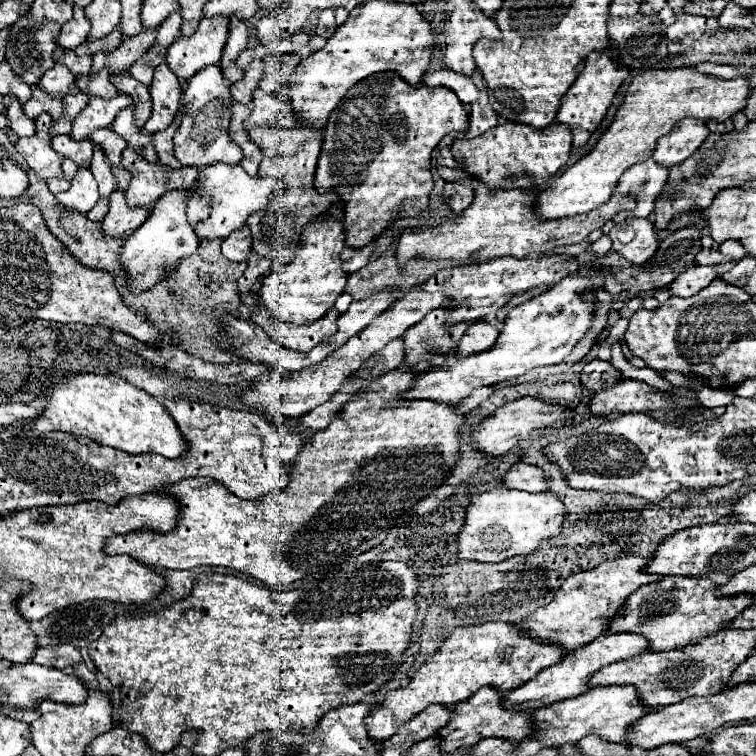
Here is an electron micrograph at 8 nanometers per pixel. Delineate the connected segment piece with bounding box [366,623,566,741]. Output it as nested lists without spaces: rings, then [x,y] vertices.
[[[482,623],[470,627],[454,629],[442,647],[430,655],[414,673],[406,687],[400,687],[392,693],[386,693],[370,715],[366,715],[366,729],[372,739],[386,741],[394,731],[422,713],[428,705],[456,705],[458,701],[468,699],[480,687],[496,687],[500,691],[512,691],[526,681],[530,681],[538,671],[558,663],[566,651],[550,643],[534,641],[528,635],[522,635],[510,623]]]

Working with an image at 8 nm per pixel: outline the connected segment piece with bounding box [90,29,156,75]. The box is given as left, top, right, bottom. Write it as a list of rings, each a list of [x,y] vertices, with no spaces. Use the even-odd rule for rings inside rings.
[[[144,29],[140,35],[124,39],[122,45],[112,53],[96,53],[96,55],[92,55],[94,63],[92,63],[90,75],[96,75],[98,71],[102,71],[102,67],[108,69],[112,75],[128,71],[130,65],[134,61],[138,61],[152,47],[154,39],[156,39],[156,29]]]

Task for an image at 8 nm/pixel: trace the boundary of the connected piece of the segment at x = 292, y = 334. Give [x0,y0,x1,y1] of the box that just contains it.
[250,305,340,353]

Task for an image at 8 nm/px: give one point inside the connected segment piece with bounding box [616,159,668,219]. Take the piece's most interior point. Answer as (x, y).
(645, 180)

